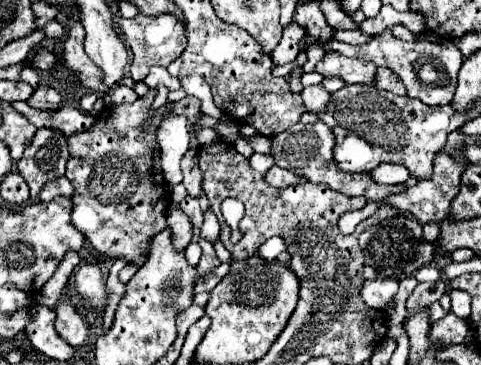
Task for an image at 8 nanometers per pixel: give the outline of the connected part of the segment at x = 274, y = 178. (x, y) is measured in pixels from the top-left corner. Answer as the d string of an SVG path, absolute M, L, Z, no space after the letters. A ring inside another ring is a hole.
M272 167L268 173L266 173L266 183L270 183L272 187L290 187L290 185L298 185L298 183L304 183L304 177L288 171L288 169L280 169L280 167Z

